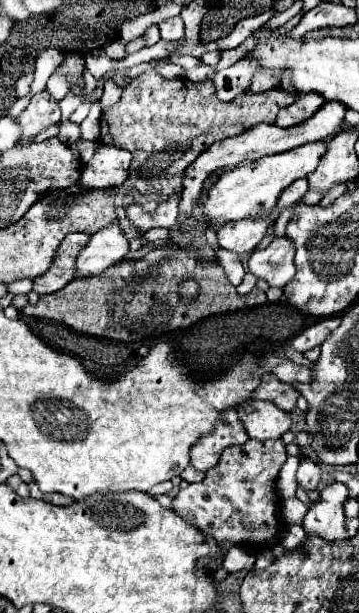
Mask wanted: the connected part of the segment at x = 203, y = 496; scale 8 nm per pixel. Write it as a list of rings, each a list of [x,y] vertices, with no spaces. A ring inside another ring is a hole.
[[[247,440],[245,444],[231,446],[223,452],[219,464],[205,472],[205,478],[197,484],[183,488],[173,500],[173,510],[199,528],[205,536],[213,538],[221,554],[217,558],[205,558],[197,562],[197,568],[209,572],[217,570],[231,546],[249,548],[273,548],[279,536],[285,532],[287,524],[281,514],[281,498],[277,496],[275,484],[277,474],[285,462],[285,444],[277,440]]]

